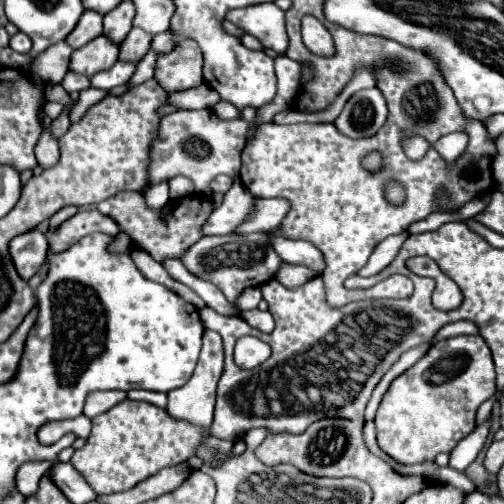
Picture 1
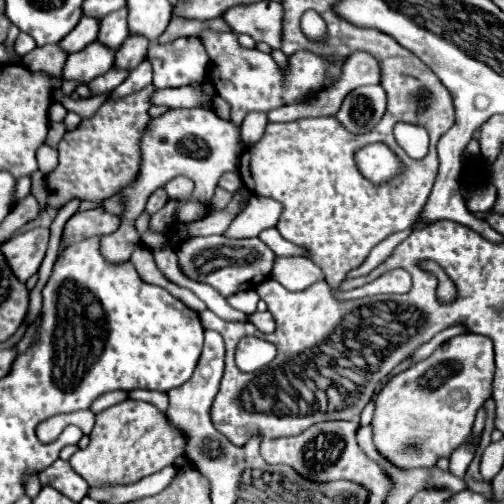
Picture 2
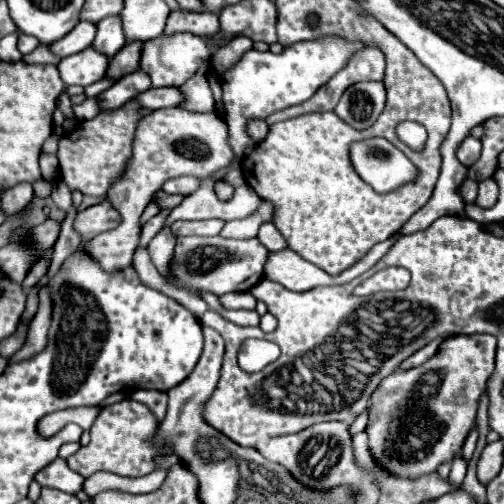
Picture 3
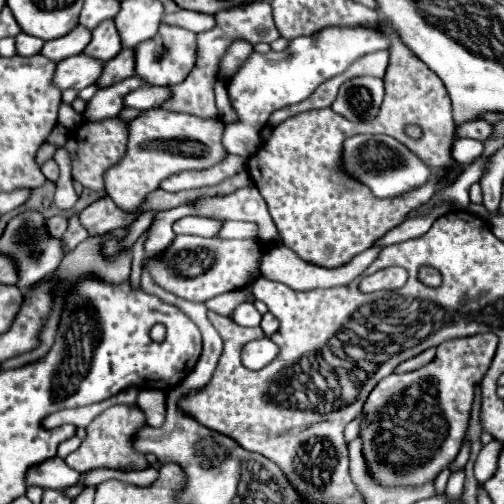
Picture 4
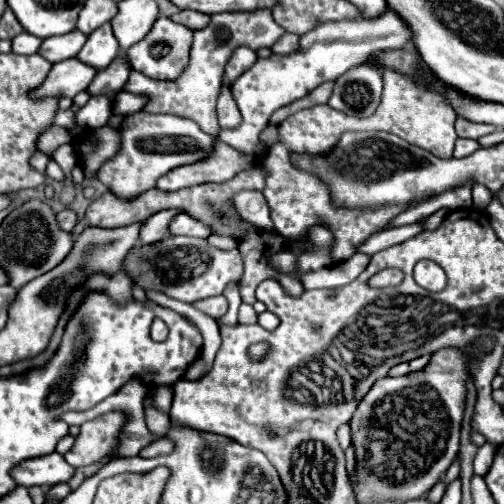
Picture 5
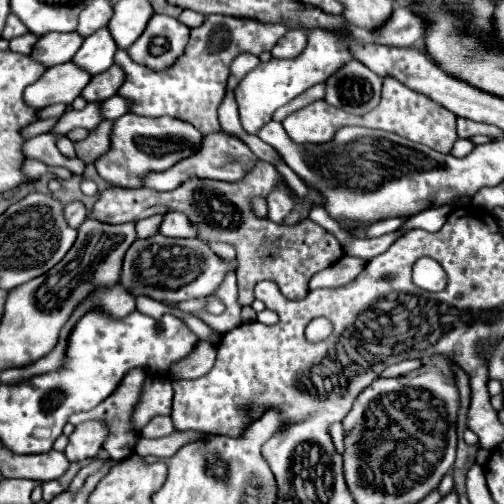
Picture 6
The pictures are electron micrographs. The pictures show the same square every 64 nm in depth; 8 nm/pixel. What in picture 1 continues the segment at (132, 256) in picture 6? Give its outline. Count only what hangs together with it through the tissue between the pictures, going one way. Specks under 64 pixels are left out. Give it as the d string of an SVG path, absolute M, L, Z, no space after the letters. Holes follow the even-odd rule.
M252 232L252 234L228 234L228 236L204 236L182 256L182 262L198 278L216 284L228 298L228 302L236 306L236 298L244 288L260 286L272 280L284 260L272 248L266 232ZM234 262L242 262L242 266L236 266Z

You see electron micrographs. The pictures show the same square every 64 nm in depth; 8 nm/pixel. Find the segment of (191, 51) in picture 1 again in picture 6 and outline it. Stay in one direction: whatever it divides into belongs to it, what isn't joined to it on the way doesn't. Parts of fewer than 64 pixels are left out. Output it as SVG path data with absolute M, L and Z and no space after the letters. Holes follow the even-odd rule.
M154 14L144 30L144 34L128 48L134 62L144 64L152 70L170 68L188 44L190 28L166 14Z

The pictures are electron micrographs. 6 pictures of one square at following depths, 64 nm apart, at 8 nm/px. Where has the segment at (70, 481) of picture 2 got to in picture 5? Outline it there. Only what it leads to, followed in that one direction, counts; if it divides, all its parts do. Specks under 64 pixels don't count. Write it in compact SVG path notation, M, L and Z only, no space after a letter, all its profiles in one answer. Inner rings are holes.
M52 452L42 458L24 460L14 472L14 480L26 488L32 486L56 486L60 482L68 482L74 476L74 468L60 456Z

